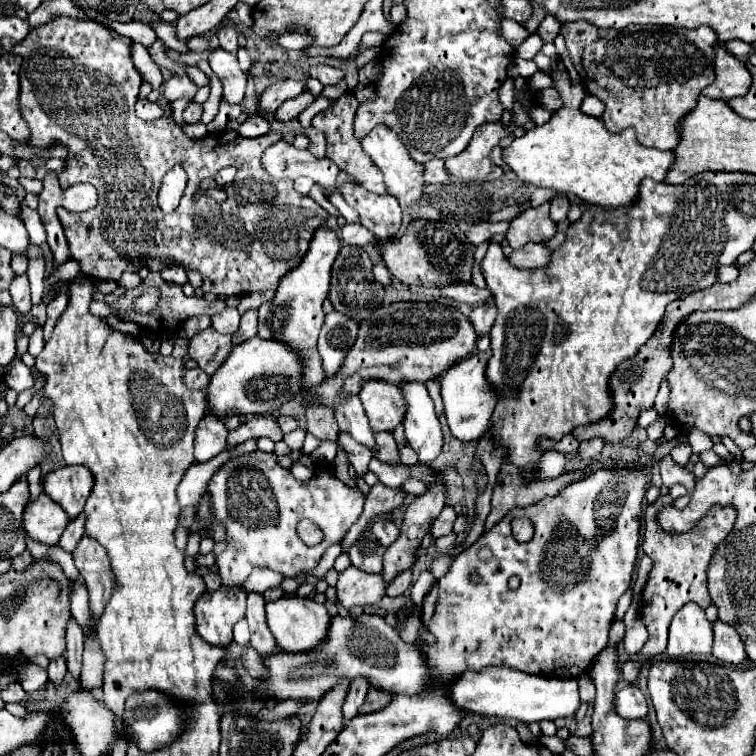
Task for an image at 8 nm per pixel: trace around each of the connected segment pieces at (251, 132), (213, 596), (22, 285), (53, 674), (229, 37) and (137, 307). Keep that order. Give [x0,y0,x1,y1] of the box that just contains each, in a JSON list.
[[238,115,270,137],[194,589,246,647],[10,275,32,315],[48,657,66,687],[218,27,238,53],[134,287,158,313]]

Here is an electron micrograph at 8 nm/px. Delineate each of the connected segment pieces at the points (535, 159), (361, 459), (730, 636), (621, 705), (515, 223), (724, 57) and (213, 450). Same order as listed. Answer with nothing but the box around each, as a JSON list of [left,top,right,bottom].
[[502,71,674,207],[338,431,372,475],[712,621,746,665],[614,685,648,719],[506,203,556,249],[702,45,752,99],[194,417,228,461]]

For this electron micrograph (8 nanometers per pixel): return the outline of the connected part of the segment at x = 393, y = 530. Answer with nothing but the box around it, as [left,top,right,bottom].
[371,518,400,547]

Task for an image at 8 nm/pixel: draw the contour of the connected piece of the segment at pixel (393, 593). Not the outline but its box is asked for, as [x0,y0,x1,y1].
[386,569,412,597]

